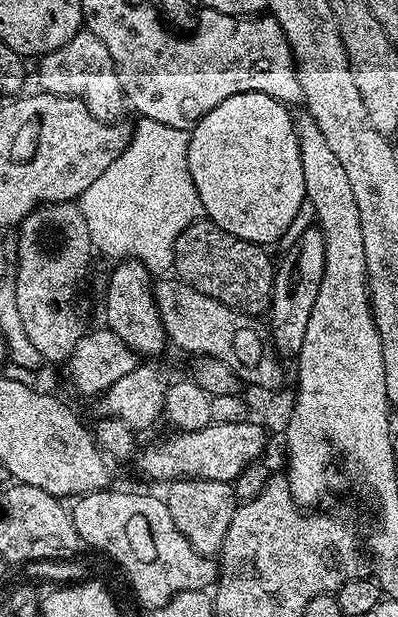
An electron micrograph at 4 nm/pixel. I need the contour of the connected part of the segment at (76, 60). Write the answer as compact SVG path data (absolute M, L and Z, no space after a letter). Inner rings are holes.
M87 29L78 31L71 41L67 41L67 45L59 45L59 49L49 55L40 56L38 63L41 64L37 67L37 79L41 82L42 92L81 99L91 114L104 123L120 120L120 115L127 111L127 100L121 90L117 66L111 61L111 53L107 53L107 45L103 45L95 33Z

